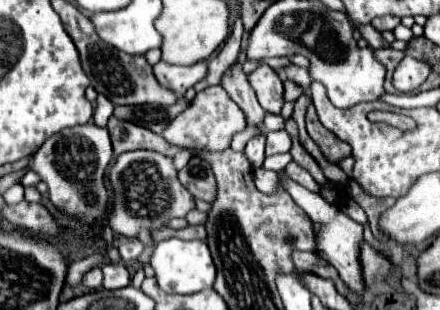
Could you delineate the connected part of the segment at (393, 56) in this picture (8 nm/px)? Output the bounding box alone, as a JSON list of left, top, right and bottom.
[375,49,404,94]

